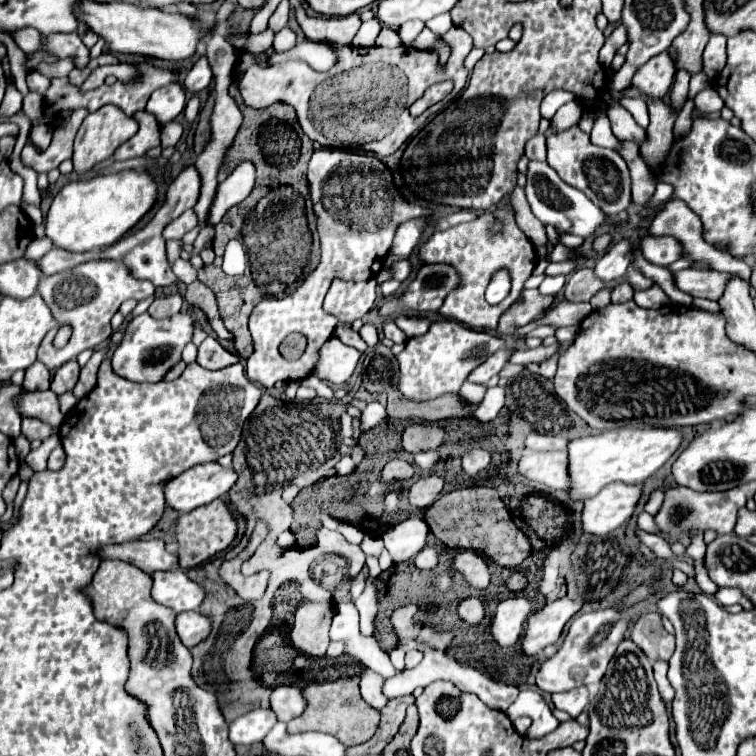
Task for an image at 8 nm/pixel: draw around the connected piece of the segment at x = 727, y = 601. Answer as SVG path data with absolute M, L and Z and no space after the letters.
M722 587L714 597L716 597L716 601L720 601L722 605L732 605L732 603L738 601L738 595L736 595L736 593L738 593L736 589L726 589L726 587Z

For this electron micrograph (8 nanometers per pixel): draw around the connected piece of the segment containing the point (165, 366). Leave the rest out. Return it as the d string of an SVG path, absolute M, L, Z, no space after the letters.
M148 313L132 317L126 327L122 345L112 355L114 371L128 381L158 383L166 373L182 361L182 349L192 341L192 317L188 313L176 313L168 319L154 319Z

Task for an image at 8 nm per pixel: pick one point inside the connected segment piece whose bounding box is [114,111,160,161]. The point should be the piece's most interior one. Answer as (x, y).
(148, 136)

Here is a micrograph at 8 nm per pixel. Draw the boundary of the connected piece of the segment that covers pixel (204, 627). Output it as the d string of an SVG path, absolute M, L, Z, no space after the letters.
M186 611L176 617L176 631L178 631L182 643L188 649L192 649L200 641L204 641L206 635L212 631L212 619L198 611Z

